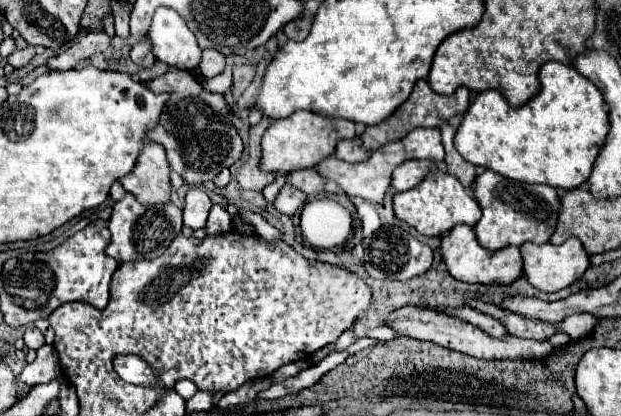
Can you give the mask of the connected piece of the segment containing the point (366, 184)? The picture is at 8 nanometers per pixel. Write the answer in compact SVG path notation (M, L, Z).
M415 128L405 138L389 142L383 148L371 152L369 160L361 162L361 164L349 164L349 162L337 160L335 156L325 158L321 164L317 164L317 170L321 176L337 182L347 196L359 196L359 198L365 198L369 202L381 202L387 188L391 186L391 174L393 174L395 166L405 162L405 160L413 160L413 158L427 158L427 160L443 162L445 150L441 144L439 128Z

